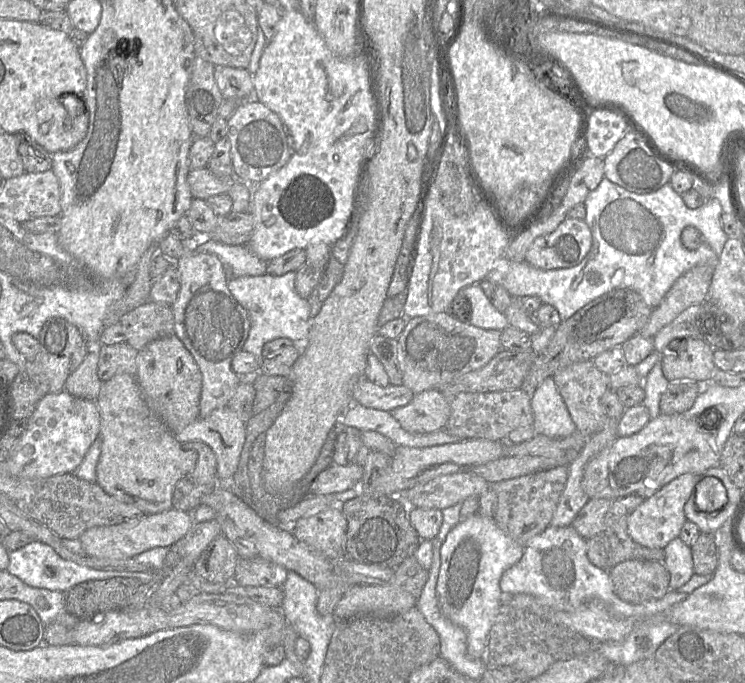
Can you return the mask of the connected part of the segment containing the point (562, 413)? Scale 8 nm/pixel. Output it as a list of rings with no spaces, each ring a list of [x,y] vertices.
[[[546,378],[530,398],[536,434],[559,439],[577,432],[553,378]]]

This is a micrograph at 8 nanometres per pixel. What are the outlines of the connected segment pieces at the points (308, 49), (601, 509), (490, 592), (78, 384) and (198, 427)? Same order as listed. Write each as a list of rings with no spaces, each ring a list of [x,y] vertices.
[[[299,9],[283,10],[277,24],[277,30],[272,40],[266,45],[256,73],[253,74],[254,97],[271,111],[276,113],[282,120],[286,130],[294,139],[294,150],[288,162],[270,175],[257,186],[252,186],[252,201],[250,213],[254,219],[254,230],[248,247],[261,259],[269,262],[274,258],[294,249],[306,249],[313,243],[325,243],[330,247],[341,239],[348,223],[351,210],[351,195],[355,183],[358,167],[364,155],[374,120],[374,105],[368,88],[368,80],[363,59],[360,55],[355,57],[339,57],[326,45],[318,33],[313,22],[308,21]]]
[[[605,498],[590,499],[578,512],[570,526],[586,540],[603,534],[605,517],[611,503],[611,500]]]
[[[478,513],[460,521],[441,546],[441,567],[437,582],[440,609],[454,624],[467,633],[467,652],[482,659],[495,618],[506,597],[500,589],[503,573],[518,563],[525,547],[514,541],[493,518]]]
[[[92,346],[84,361],[68,377],[64,391],[75,397],[97,399],[103,381],[98,377],[98,346]]]
[[[230,406],[213,410],[207,417],[198,417],[176,434],[179,442],[197,441],[209,446],[217,460],[218,479],[233,477],[238,468],[241,451],[246,439],[246,425]]]

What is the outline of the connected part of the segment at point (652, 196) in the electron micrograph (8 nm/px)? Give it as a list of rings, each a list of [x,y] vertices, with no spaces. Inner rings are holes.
[[[603,178],[597,188],[586,198],[585,222],[589,226],[593,242],[589,253],[576,266],[571,268],[542,270],[525,262],[501,259],[490,272],[487,279],[503,286],[512,297],[536,296],[543,304],[553,306],[565,321],[594,299],[613,290],[631,289],[641,295],[645,304],[656,308],[674,282],[685,272],[698,265],[717,265],[718,258],[729,236],[721,225],[722,207],[717,199],[708,199],[697,208],[688,208],[681,195],[674,191],[669,183],[648,194],[630,192],[607,178]],[[687,226],[697,228],[702,235],[702,243],[695,250],[688,250],[681,242],[681,233]]]

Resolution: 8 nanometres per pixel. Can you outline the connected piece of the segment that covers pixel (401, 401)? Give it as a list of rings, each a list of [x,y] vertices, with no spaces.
[[[365,375],[357,380],[352,392],[351,407],[362,405],[382,411],[391,411],[407,405],[415,393],[404,385],[386,387],[370,382]]]

